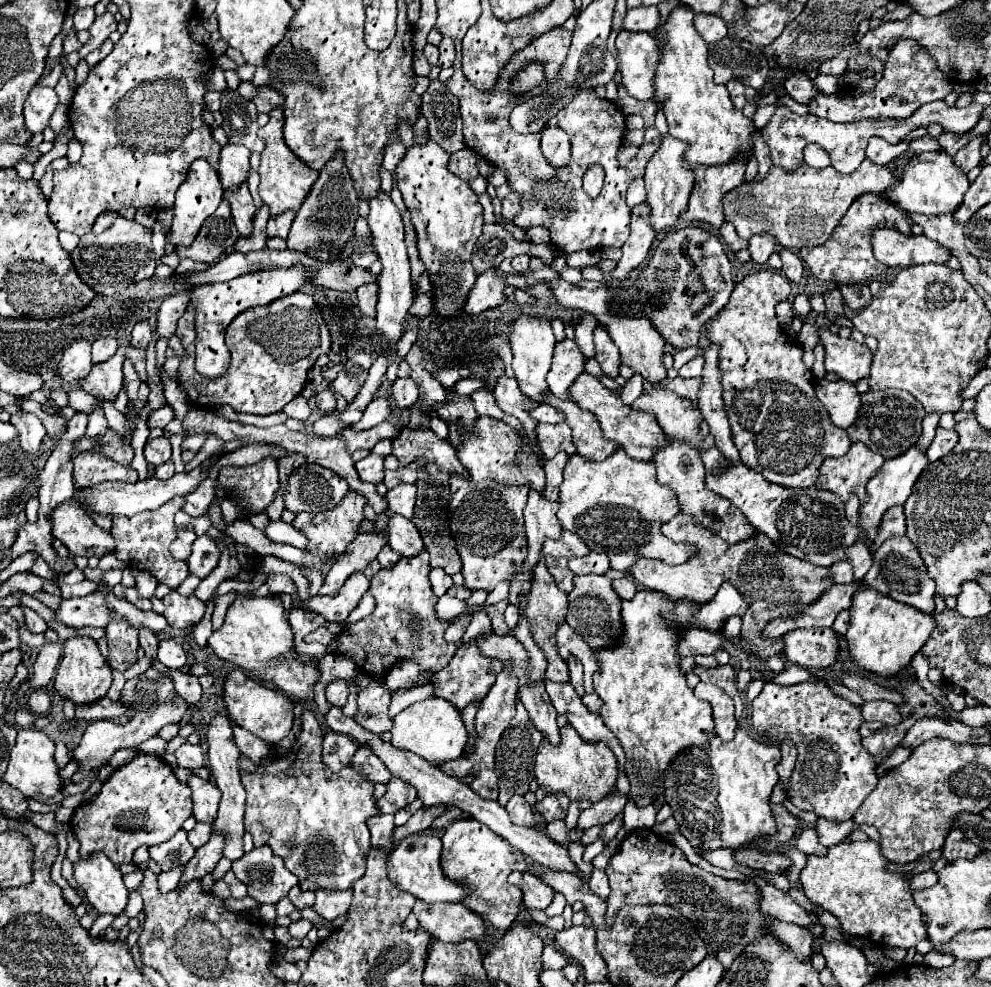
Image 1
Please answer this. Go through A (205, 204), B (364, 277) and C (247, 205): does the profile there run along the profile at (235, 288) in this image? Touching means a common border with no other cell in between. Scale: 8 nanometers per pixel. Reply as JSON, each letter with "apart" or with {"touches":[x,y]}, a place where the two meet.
{"A":"apart","B":{"touches":[314,273]},"C":"apart"}

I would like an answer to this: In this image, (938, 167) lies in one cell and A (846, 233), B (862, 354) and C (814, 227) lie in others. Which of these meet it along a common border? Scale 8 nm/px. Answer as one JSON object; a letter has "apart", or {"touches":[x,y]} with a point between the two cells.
{"A":{"touches":[894,203]},"B":"apart","C":{"touches":[893,185]}}

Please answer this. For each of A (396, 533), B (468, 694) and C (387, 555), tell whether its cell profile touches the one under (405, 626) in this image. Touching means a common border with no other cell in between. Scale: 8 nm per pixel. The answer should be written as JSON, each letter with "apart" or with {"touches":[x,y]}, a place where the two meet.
{"A":{"touches":[413,555]},"B":{"touches":[443,667]},"C":{"touches":[392,565]}}

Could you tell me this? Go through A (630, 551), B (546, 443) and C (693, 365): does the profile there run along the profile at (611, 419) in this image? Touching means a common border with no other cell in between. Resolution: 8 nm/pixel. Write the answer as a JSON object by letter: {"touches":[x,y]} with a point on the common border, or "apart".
{"A":{"touches":[633,457]},"B":"apart","C":"apart"}

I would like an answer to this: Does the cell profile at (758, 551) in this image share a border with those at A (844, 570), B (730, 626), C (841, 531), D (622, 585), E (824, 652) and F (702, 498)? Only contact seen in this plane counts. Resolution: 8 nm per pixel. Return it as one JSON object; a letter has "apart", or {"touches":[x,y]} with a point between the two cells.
{"A":{"touches":[829,575]},"B":{"touches":[741,624]},"C":{"touches":[790,554]},"D":{"touches":[634,581]},"E":{"touches":[782,645]},"F":{"touches":[714,532]}}

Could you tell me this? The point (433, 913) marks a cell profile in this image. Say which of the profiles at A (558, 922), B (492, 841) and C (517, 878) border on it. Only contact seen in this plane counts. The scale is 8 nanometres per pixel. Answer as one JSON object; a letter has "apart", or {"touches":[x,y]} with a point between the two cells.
{"A":"apart","B":{"touches":[474,913]},"C":"apart"}

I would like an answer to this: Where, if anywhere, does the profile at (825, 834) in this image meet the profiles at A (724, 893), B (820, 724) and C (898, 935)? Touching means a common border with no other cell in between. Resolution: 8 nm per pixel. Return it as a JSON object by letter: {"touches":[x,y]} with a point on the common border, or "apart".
{"A":"apart","B":{"touches":[834,820]},"C":{"touches":[836,843]}}

